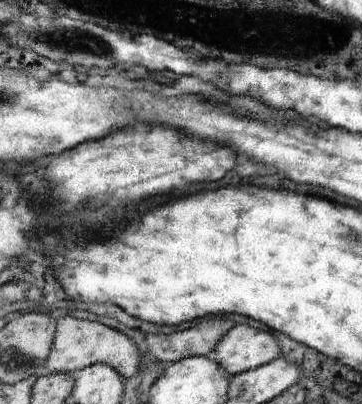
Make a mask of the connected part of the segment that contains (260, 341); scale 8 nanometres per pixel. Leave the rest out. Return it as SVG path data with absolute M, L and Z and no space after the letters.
M248 324L233 326L209 353L210 360L216 361L228 374L246 372L269 363L281 355L279 341L267 331L255 329Z

